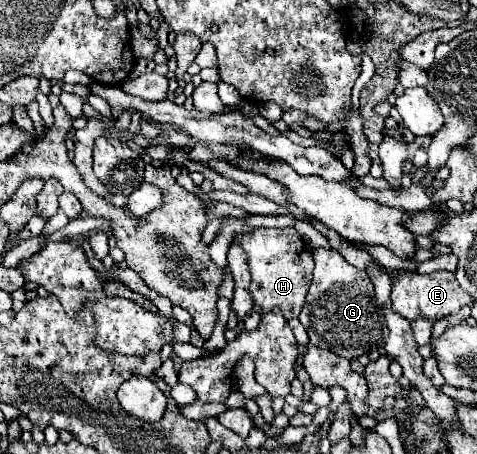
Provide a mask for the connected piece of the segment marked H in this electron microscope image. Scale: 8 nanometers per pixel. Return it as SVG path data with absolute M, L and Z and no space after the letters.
M255 228L251 232L237 232L233 242L247 254L251 270L249 290L261 314L281 308L285 320L297 318L305 304L313 272L313 252L303 236L295 228Z

